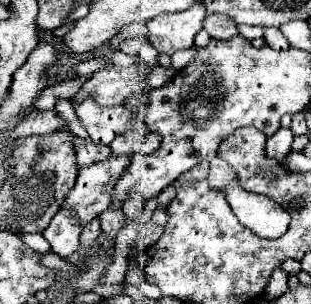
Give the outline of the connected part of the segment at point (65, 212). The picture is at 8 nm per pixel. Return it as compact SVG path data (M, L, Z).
M62 205L42 235L48 239L48 243L56 255L70 257L80 247L80 235L84 231L84 227L86 227L84 223L76 221L74 209L70 205Z

